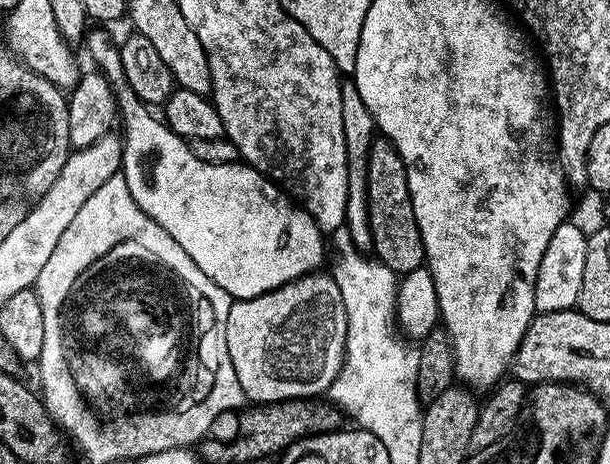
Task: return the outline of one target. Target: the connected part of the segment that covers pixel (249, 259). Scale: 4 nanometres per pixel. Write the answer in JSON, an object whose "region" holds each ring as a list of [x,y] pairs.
{"region":[[[88,30],[85,36],[85,46],[91,54],[91,59],[96,68],[102,71],[103,76],[111,83],[115,91],[115,106],[118,118],[123,123],[121,138],[123,140],[123,165],[121,174],[125,177],[125,185],[129,193],[133,193],[133,201],[185,253],[193,257],[193,265],[213,281],[213,285],[221,285],[225,293],[231,295],[232,300],[252,299],[258,295],[269,293],[286,283],[292,283],[302,275],[309,275],[320,270],[323,263],[324,232],[309,217],[309,213],[296,204],[295,200],[288,197],[280,188],[276,187],[266,175],[262,175],[255,167],[248,167],[242,161],[235,163],[206,163],[192,144],[183,136],[173,133],[167,128],[166,123],[158,114],[151,115],[152,108],[142,103],[129,89],[125,81],[125,69],[121,69],[119,48],[106,35],[106,30]]]}

